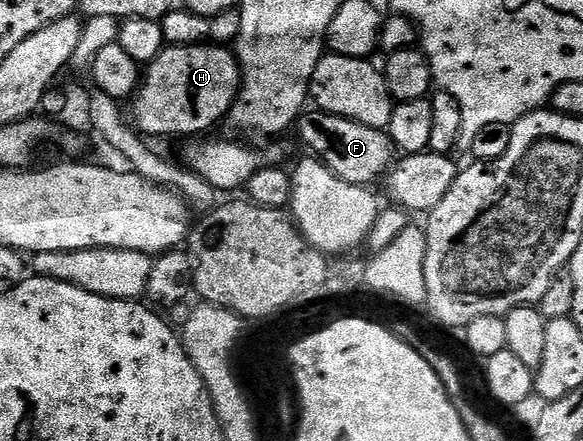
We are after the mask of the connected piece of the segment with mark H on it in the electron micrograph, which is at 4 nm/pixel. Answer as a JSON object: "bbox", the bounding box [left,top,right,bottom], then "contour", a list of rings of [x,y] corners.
{"bbox":[133,46,240,138],"contour":[[[226,46],[167,47],[145,69],[141,85],[133,97],[133,123],[143,137],[182,136],[194,138],[206,134],[218,119],[225,117],[234,105],[240,87],[240,69],[235,53]]]}

